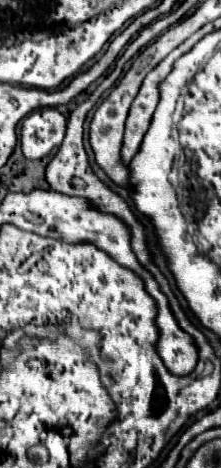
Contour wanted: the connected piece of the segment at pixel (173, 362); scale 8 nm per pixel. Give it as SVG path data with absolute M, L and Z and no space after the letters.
M149 277L145 289L157 303L157 317L155 317L155 325L159 329L159 339L155 345L157 355L161 357L161 361L169 369L169 373L185 377L197 365L195 343L187 333L183 333L179 329L179 325L167 305L167 297L159 291L159 285L153 277Z

